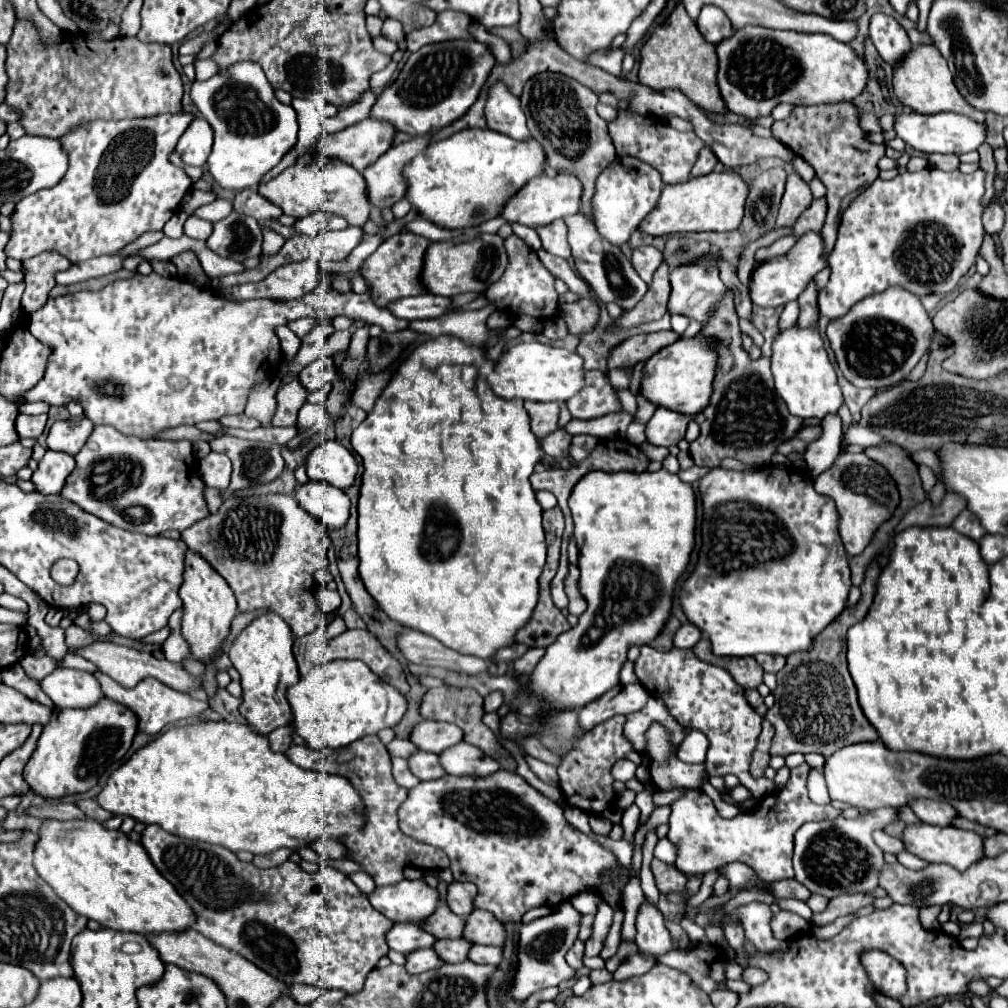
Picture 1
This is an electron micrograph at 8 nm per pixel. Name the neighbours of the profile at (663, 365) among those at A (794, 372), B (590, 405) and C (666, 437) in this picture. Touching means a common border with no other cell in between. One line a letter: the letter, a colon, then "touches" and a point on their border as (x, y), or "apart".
A: apart
B: apart
C: touches (675, 410)

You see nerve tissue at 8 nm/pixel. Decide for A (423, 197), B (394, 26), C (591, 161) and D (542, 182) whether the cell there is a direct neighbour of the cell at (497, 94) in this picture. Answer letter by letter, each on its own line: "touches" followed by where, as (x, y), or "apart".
A: touches (509, 135)
B: apart
C: touches (526, 117)
D: apart

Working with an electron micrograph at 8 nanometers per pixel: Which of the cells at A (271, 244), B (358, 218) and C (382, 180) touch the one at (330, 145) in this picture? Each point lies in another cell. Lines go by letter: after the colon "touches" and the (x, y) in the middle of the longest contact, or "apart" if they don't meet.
A: apart
B: touches (337, 158)
C: touches (378, 158)

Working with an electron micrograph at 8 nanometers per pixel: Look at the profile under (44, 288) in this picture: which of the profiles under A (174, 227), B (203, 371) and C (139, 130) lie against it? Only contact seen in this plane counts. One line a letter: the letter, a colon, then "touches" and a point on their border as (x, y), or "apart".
A: apart
B: touches (38, 308)
C: touches (53, 250)

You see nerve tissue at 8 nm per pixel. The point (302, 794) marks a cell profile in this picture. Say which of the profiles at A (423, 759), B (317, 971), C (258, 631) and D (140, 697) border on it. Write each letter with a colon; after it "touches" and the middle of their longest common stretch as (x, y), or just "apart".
A: apart
B: touches (192, 838)
C: touches (255, 730)
D: touches (179, 722)

